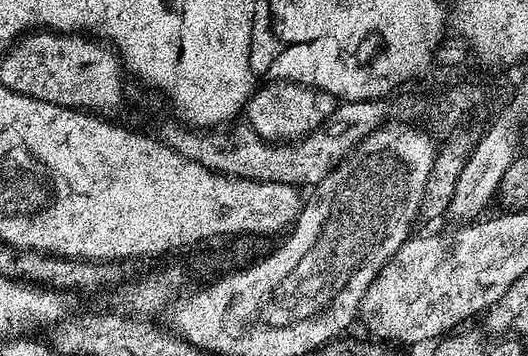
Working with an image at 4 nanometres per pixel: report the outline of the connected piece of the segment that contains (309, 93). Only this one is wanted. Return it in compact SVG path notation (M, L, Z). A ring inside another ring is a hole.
M266 82L253 93L245 105L243 116L248 127L258 132L266 142L292 142L320 128L337 109L338 103L336 96L320 92L318 88L288 82Z

